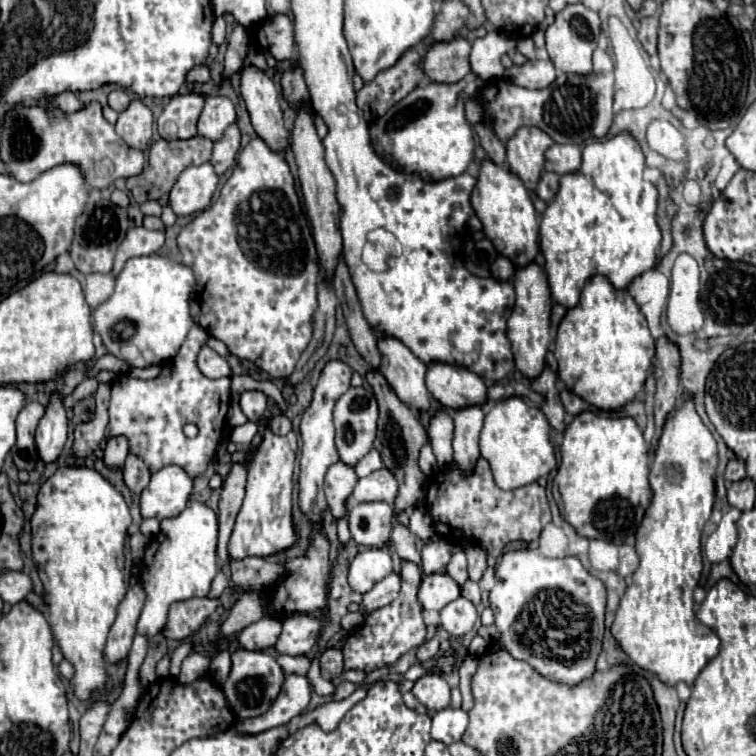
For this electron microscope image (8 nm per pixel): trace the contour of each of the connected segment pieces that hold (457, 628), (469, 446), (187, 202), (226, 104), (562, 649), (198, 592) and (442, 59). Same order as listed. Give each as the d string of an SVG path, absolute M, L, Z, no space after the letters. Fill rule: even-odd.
M458 597L456 601L448 603L440 611L440 619L442 619L442 623L440 623L442 629L448 635L460 637L460 635L466 635L474 627L474 623L478 619L478 611L476 611L476 607L468 599Z
M466 407L452 413L454 417L454 463L462 473L474 469L474 461L480 457L478 435L482 429L482 407Z
M210 163L186 167L170 191L170 207L176 215L194 215L204 211L218 187L218 173Z
M204 95L204 107L198 119L198 133L210 141L218 141L224 129L236 121L234 105L224 95Z
M538 549L508 551L496 567L490 607L504 649L560 685L580 685L594 675L604 639L606 587L576 557L548 559Z
M190 499L180 515L162 519L160 525L162 525L160 535L146 547L142 567L142 585L146 592L146 600L136 630L146 637L154 637L156 633L162 632L172 603L194 597L206 597L210 591L210 583L218 573L216 567L218 521L216 513L210 507Z
M462 37L450 43L434 43L422 61L426 77L434 83L458 83L470 73L470 43Z

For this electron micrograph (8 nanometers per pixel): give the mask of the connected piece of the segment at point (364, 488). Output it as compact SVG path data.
M378 469L362 479L358 479L352 499L356 503L370 503L370 501L386 501L394 505L394 497L398 495L398 483L388 469Z

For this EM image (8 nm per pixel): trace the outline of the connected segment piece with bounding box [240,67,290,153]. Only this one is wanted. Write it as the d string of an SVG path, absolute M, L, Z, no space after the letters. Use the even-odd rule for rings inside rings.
M256 67L242 69L240 91L258 137L262 137L262 141L266 141L266 145L278 153L290 149L290 131L284 127L280 93L264 71Z

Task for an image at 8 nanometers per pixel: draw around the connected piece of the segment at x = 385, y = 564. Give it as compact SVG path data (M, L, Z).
M362 549L350 565L348 583L354 591L366 593L390 573L392 557L388 549Z

